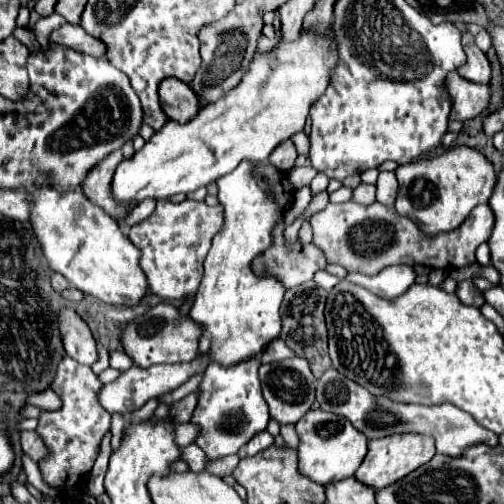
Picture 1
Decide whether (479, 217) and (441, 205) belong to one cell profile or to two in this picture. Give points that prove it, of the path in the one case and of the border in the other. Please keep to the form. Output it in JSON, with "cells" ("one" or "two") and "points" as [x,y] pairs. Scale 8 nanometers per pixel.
{"cells":"two","points":[[395,207],[398,214],[411,218],[412,222],[415,222],[416,226],[427,237],[434,237],[444,232],[457,230],[476,206],[489,203]]}

